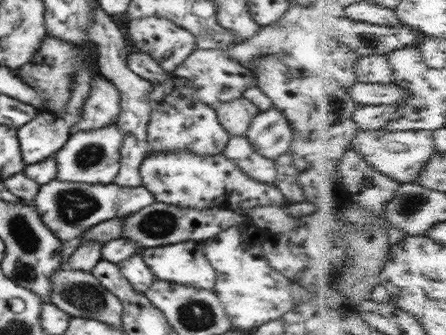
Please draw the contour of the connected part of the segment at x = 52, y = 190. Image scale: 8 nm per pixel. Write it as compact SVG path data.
M57 179L40 185L36 199L33 201L43 224L52 231L62 244L61 269L68 269L70 257L79 247L84 231L101 222L114 217L125 217L129 213L137 213L143 207L153 203L153 194L142 185L139 187L123 187L115 183L92 184L85 182L59 181Z

